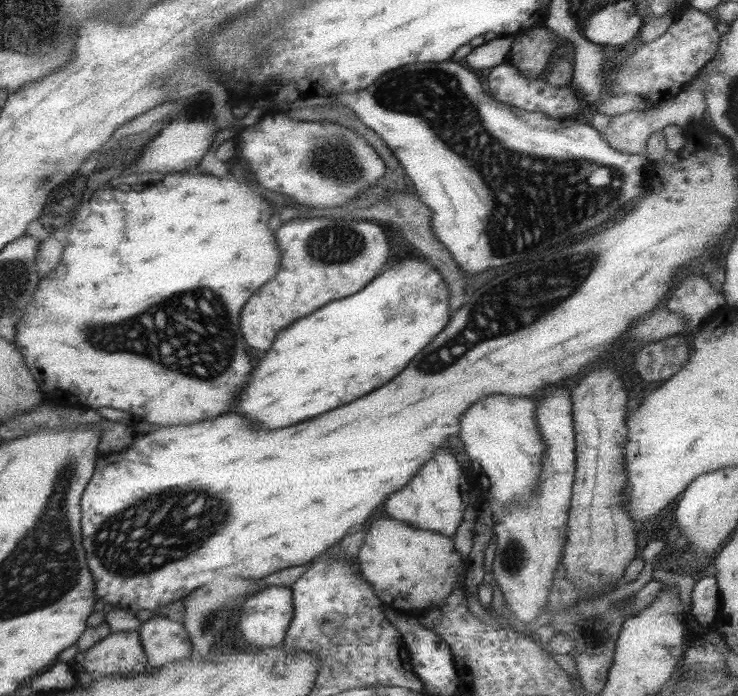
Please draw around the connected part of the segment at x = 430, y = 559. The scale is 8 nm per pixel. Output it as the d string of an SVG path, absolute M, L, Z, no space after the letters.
M385 517L369 525L355 561L358 572L372 587L374 595L387 604L397 598L405 600L407 613L438 608L458 582L463 588L463 577L466 576L466 566L455 551L452 538L415 529L400 520Z

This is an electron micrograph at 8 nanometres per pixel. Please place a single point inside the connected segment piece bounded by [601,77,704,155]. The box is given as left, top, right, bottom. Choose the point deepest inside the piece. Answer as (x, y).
(628, 132)

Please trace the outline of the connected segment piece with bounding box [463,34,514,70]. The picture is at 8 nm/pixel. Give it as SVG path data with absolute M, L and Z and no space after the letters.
M514 34L509 35L509 38L497 38L497 40L490 40L484 42L476 47L463 57L467 66L471 68L493 68L501 64L506 59L507 51L513 40Z

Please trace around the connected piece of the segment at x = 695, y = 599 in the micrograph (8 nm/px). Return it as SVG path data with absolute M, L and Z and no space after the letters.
M704 575L692 587L690 614L703 630L710 629L720 608L716 578Z

